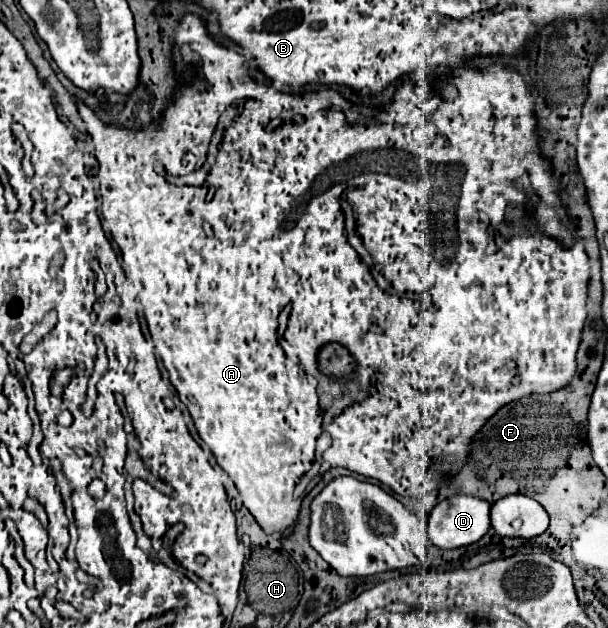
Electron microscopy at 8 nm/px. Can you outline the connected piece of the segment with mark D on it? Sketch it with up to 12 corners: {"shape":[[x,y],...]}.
{"shape":[[456,496],[434,506],[430,540],[470,546],[490,530],[490,504]]}

